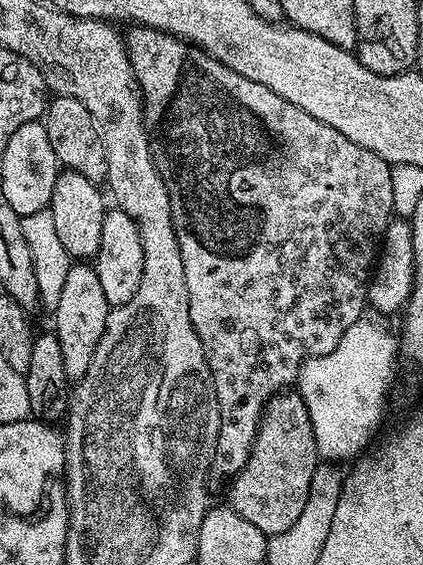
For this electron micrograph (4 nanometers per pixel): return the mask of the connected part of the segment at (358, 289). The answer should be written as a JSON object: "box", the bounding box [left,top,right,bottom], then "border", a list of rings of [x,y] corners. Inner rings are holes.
{"box":[123,27,395,375],"border":[[[133,27],[128,31],[130,33],[126,32],[123,37],[125,50],[129,52],[133,78],[137,80],[137,87],[141,90],[141,103],[145,106],[145,129],[149,133],[149,150],[159,175],[165,180],[165,186],[171,199],[173,226],[175,227],[175,235],[179,239],[179,251],[183,255],[183,275],[187,275],[189,314],[191,315],[191,323],[195,327],[195,335],[199,335],[199,339],[203,343],[203,351],[209,361],[209,370],[216,375],[221,369],[257,369],[257,373],[261,373],[261,369],[299,369],[308,357],[318,357],[319,355],[327,355],[327,351],[335,351],[335,347],[339,347],[339,339],[343,339],[347,327],[351,327],[351,323],[362,320],[364,313],[361,312],[367,309],[367,294],[371,284],[371,266],[378,256],[379,246],[385,236],[385,228],[388,227],[395,213],[395,208],[392,205],[393,192],[391,191],[391,166],[389,162],[383,160],[379,155],[375,155],[375,151],[367,151],[367,147],[359,147],[359,143],[351,143],[351,139],[347,139],[347,135],[339,135],[339,131],[335,131],[335,127],[327,127],[327,123],[315,119],[315,115],[307,115],[307,111],[303,111],[295,103],[287,103],[287,99],[283,99],[283,95],[275,95],[275,91],[271,91],[271,87],[263,87],[263,83],[255,83],[251,79],[239,75],[239,71],[235,71],[230,65],[219,63],[211,55],[204,53],[202,49],[190,45],[188,41],[180,41],[179,38],[158,29]]]}

